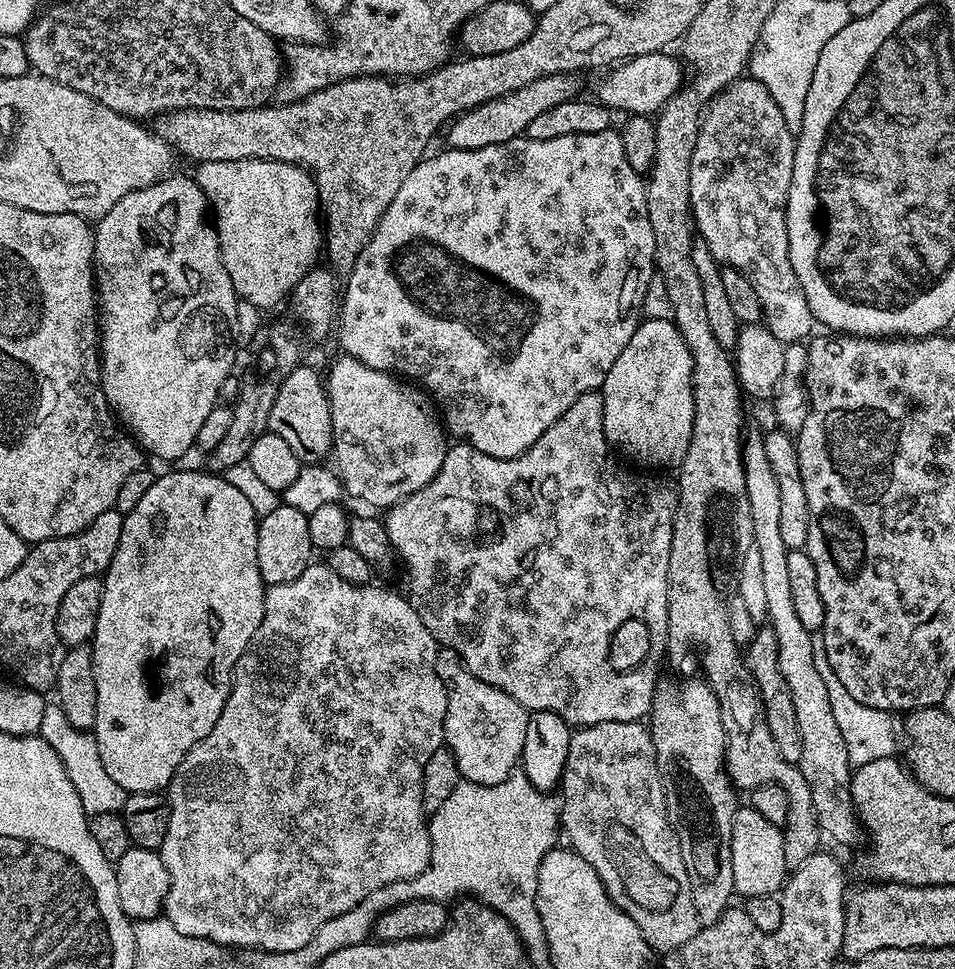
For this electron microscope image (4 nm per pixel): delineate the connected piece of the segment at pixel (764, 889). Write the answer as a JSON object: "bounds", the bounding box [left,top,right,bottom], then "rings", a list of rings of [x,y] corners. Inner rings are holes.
{"bounds":[730,806,790,897],"rings":[[[751,806],[737,807],[730,830],[730,866],[732,887],[737,897],[776,896],[785,887],[790,872],[786,866],[781,825],[766,822],[766,818],[762,818],[762,814],[758,814],[758,810]]]}

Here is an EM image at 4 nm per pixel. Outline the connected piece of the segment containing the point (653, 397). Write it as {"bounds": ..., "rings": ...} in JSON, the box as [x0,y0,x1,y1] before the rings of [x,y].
{"bounds":[602,319,694,470],"rings":[[[641,319],[630,342],[626,342],[626,350],[618,354],[610,374],[606,374],[602,414],[608,447],[621,457],[629,456],[633,465],[648,470],[675,469],[686,458],[694,430],[692,359],[671,320]]]}

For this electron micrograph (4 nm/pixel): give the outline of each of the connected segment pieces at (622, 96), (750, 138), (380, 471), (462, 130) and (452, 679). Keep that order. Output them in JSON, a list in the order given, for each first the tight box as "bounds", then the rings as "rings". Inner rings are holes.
[{"bounds":[595,51,686,116],"rings":[[[663,51],[634,56],[605,71],[601,75],[605,76],[596,84],[595,99],[617,113],[620,111],[633,116],[652,116],[659,113],[665,102],[675,92],[680,91],[686,80],[686,72],[681,61],[677,57],[676,61],[668,55],[667,51]]]},{"bounds":[690,78,814,346],"rings":[[[741,78],[735,80],[733,84],[726,85],[703,109],[698,138],[694,142],[694,154],[690,158],[690,202],[692,203],[695,231],[706,242],[706,246],[710,246],[710,254],[714,254],[714,258],[720,261],[721,265],[738,270],[744,275],[746,282],[750,282],[750,286],[754,286],[754,294],[758,294],[758,302],[764,311],[762,317],[764,327],[768,328],[770,334],[774,334],[774,338],[778,338],[786,346],[807,341],[814,332],[810,304],[806,302],[806,294],[802,294],[802,286],[794,274],[794,266],[790,266],[790,242],[786,230],[786,209],[788,209],[788,195],[790,194],[792,175],[794,174],[795,153],[796,136],[783,121],[782,112],[778,110],[774,98],[770,98],[770,90],[766,90],[766,86],[762,86],[762,82],[751,78]]]},{"bounds":[326,356,450,510],"rings":[[[337,356],[328,376],[326,372],[326,391],[332,419],[331,455],[336,456],[334,468],[349,497],[352,495],[354,499],[369,504],[372,507],[369,509],[387,510],[399,500],[422,490],[422,486],[429,484],[434,474],[442,470],[450,440],[433,401],[419,387],[393,376],[391,372],[374,370],[353,356]]]},{"bounds":[447,72,581,150],"rings":[[[574,72],[550,74],[546,78],[538,78],[538,82],[530,82],[530,86],[522,86],[522,90],[502,94],[502,98],[494,98],[469,112],[463,112],[447,125],[447,147],[482,150],[482,146],[498,146],[502,142],[510,142],[516,136],[527,133],[530,122],[540,117],[542,110],[550,110],[550,106],[558,106],[558,102],[577,99],[581,95],[580,79]]]},{"bounds":[436,647,529,784],"rings":[[[441,647],[437,651],[436,669],[448,689],[444,744],[454,754],[461,777],[470,784],[502,783],[517,771],[520,764],[529,709],[514,702],[510,694],[482,682],[482,678],[474,678],[454,650]]]}]

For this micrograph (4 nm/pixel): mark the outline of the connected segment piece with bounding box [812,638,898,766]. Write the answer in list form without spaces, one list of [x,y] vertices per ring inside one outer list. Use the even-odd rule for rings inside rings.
[[[813,639],[812,645],[814,646],[814,666],[818,666],[818,674],[822,674],[822,682],[826,682],[826,691],[830,694],[830,707],[833,708],[834,718],[838,721],[838,730],[842,730],[842,739],[846,742],[846,754],[850,754],[850,762],[854,766],[859,766],[866,762],[874,762],[878,758],[896,756],[898,724],[892,721],[895,720],[893,713],[883,712],[870,706],[862,706],[862,702],[855,700],[847,692],[846,686],[842,686],[842,682],[838,682],[838,674],[834,674],[830,662],[826,658],[823,639]]]

